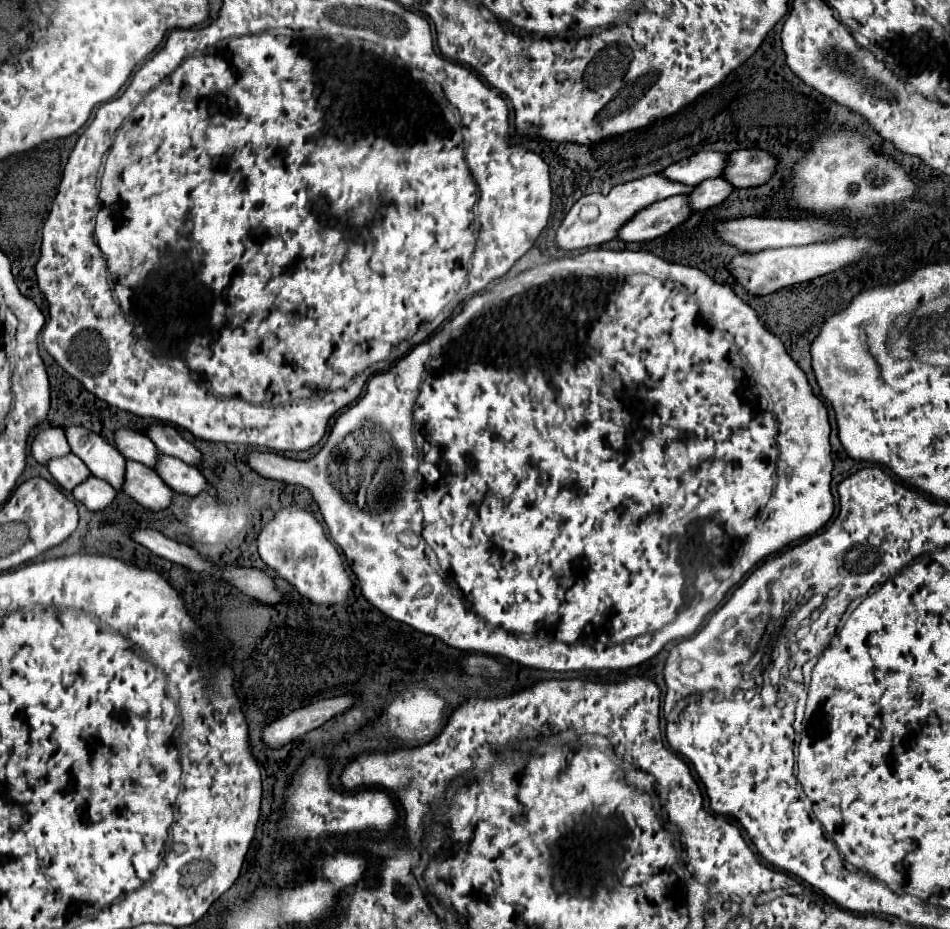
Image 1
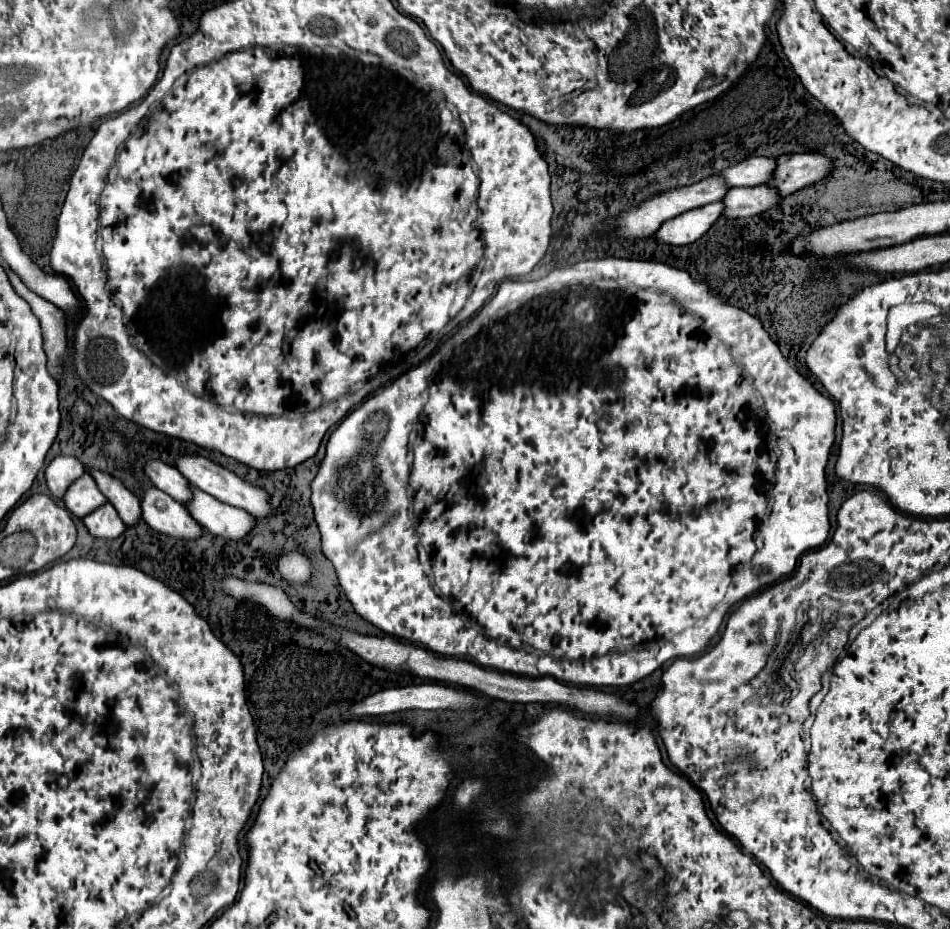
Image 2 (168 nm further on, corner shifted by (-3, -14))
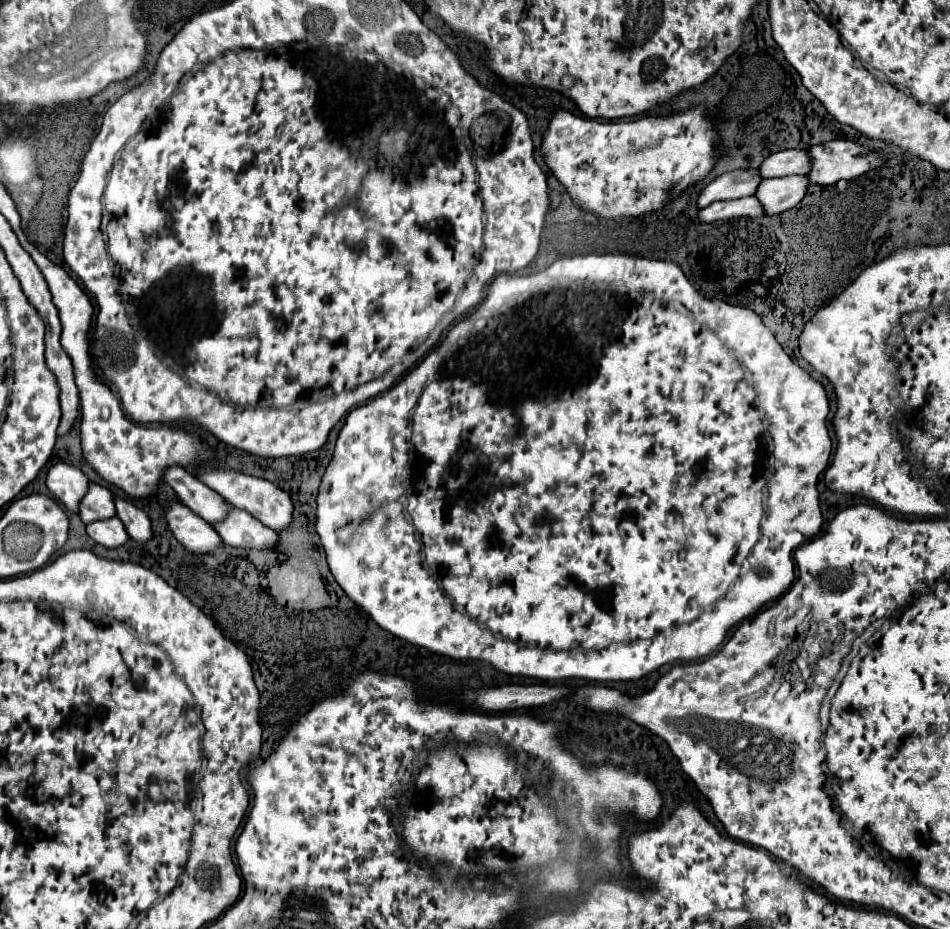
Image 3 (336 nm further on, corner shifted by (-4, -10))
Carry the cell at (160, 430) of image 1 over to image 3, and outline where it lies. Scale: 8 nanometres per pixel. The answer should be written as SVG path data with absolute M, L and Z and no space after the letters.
M202 466L198 470L198 478L210 486L212 490L216 490L222 498L226 498L232 506L240 508L240 510L246 510L248 514L252 514L256 520L260 520L264 526L276 530L276 532L282 532L284 528L290 526L292 522L292 512L294 512L294 506L292 506L292 500L290 496L280 490L278 486L274 486L272 482L268 480L262 480L262 478L252 478L252 476L246 476L246 474L240 474L240 472L234 472L234 470L224 470L224 468L212 468L212 466Z

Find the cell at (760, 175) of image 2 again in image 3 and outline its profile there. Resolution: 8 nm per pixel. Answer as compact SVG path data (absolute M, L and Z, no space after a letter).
M782 150L782 152L768 156L760 164L762 178L790 176L790 174L806 176L808 170L810 170L810 152L808 150Z

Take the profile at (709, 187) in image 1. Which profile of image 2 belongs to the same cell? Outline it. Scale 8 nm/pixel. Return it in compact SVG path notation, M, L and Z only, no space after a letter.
M755 186L755 188L731 188L725 198L721 200L725 210L725 218L747 218L761 214L775 206L781 196L769 186Z

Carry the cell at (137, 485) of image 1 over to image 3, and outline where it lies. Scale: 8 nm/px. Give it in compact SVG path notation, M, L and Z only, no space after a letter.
M182 502L168 504L166 520L174 538L192 554L212 554L222 546L222 538L212 524L202 520Z

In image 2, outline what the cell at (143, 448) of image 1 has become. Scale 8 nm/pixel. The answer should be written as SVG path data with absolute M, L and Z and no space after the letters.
M149 460L145 464L145 474L153 482L153 486L161 488L165 494L175 498L177 502L187 502L191 498L189 482L183 478L183 474L161 460Z

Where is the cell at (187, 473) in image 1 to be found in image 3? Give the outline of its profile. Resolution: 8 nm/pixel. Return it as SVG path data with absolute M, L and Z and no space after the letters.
M232 508L226 520L214 524L224 544L244 550L274 550L278 544L278 532L262 526L254 516L240 508Z

